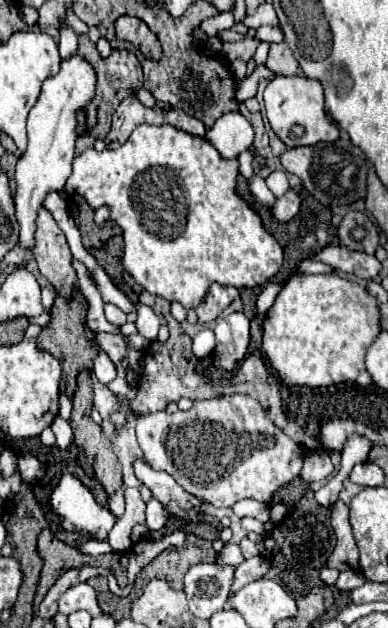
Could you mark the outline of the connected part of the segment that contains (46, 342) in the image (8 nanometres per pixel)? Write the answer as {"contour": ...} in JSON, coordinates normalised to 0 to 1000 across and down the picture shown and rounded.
{"contour":[[[204,460],[188,463],[183,476],[147,473],[131,489],[131,514],[111,521],[106,533],[95,537],[101,556],[131,562],[157,575],[162,600],[168,600],[168,629],[183,635],[193,623],[193,604],[209,591],[235,591],[235,575],[250,568],[255,553],[240,546],[240,530],[224,521],[219,511],[219,473],[204,467]]]}

